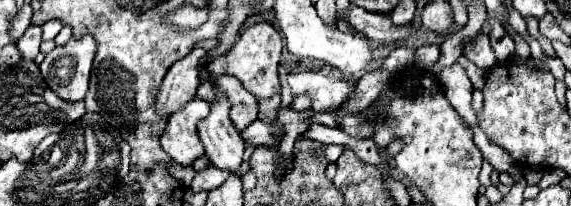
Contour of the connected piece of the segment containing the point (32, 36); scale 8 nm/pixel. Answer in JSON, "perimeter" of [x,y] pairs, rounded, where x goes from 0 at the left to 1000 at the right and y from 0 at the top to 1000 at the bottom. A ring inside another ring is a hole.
{"perimeter":[[[53,117],[49,146],[32,184],[28,223],[42,282],[60,291],[63,262],[70,252],[70,204],[74,204],[74,117]]]}

